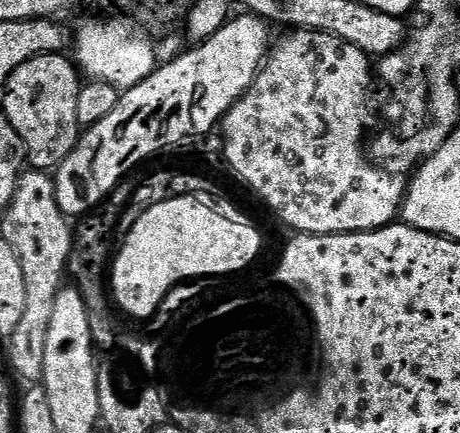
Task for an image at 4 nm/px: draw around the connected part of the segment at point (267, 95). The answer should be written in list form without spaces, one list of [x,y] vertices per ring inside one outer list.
[[[290,29],[283,33],[286,34],[279,41],[277,38],[271,44],[266,60],[262,62],[262,67],[246,94],[226,112],[226,116],[220,122],[220,137],[224,142],[225,160],[238,165],[238,169],[242,169],[244,179],[254,181],[254,185],[258,185],[260,195],[267,197],[268,204],[274,205],[278,221],[281,224],[291,225],[295,234],[319,237],[333,233],[367,233],[370,229],[383,229],[386,225],[395,224],[408,185],[405,180],[402,182],[401,176],[391,175],[387,170],[375,167],[368,156],[366,120],[370,117],[370,84],[375,84],[376,81],[371,57],[364,51],[360,51],[360,47],[352,47],[352,43],[319,29]]]

